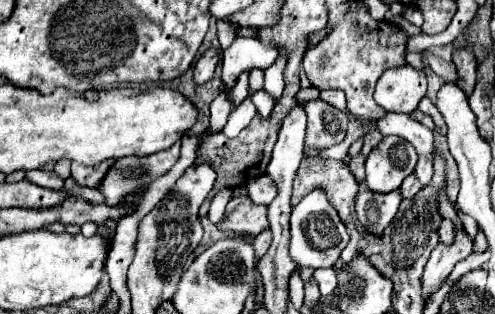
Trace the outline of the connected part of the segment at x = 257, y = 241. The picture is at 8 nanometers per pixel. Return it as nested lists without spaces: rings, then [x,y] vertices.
[[[266,230],[266,232],[260,232],[258,236],[254,236],[252,246],[254,246],[254,250],[256,250],[258,256],[264,256],[264,252],[270,248],[270,242],[272,242],[272,232]]]

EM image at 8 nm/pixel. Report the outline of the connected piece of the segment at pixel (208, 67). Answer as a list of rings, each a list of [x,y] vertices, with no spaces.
[[[212,48],[206,50],[206,52],[198,58],[198,62],[196,62],[196,66],[194,66],[194,82],[196,82],[196,84],[208,82],[208,80],[212,78],[212,74],[214,74],[216,64],[218,64],[218,52],[212,50]]]

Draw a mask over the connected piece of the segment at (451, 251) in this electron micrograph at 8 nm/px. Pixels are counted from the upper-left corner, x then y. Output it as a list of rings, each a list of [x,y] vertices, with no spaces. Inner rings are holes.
[[[456,230],[456,242],[452,246],[440,244],[436,252],[432,252],[424,274],[422,274],[422,298],[430,298],[450,276],[454,270],[454,264],[458,260],[464,260],[472,252],[472,240],[466,236],[464,230]]]

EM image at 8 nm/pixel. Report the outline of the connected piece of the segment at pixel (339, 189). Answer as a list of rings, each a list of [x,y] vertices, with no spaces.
[[[308,158],[308,162],[300,164],[300,170],[294,178],[294,194],[292,194],[292,206],[296,206],[304,194],[308,194],[310,190],[314,188],[322,188],[326,192],[326,196],[330,198],[330,204],[336,208],[340,220],[346,224],[348,228],[348,234],[350,234],[350,244],[348,244],[348,250],[350,254],[342,254],[344,260],[350,260],[352,258],[352,252],[356,252],[358,248],[370,248],[374,244],[374,240],[364,232],[364,226],[358,222],[356,218],[356,210],[354,210],[354,204],[356,204],[356,194],[360,192],[360,184],[356,184],[356,178],[350,174],[350,168],[346,162],[342,160],[320,160],[320,158]]]

